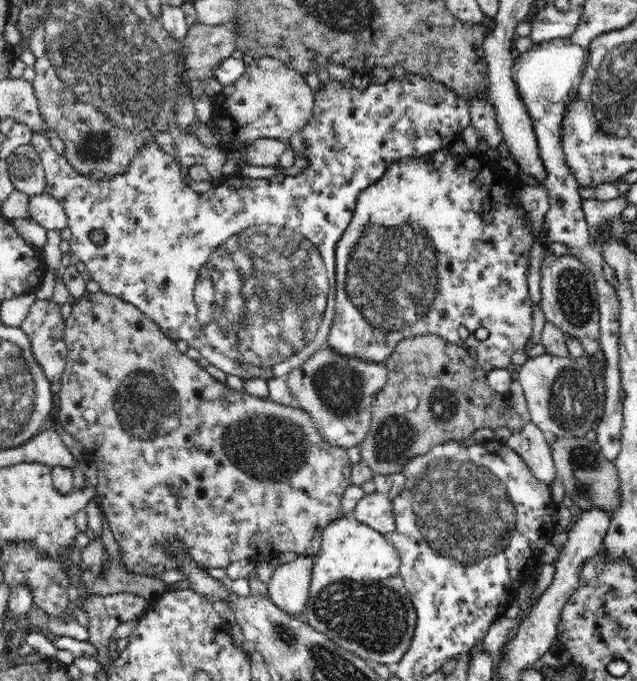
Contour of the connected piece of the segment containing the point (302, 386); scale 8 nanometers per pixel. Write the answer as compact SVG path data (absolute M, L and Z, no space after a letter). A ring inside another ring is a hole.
M326 346L286 376L296 405L308 412L322 439L345 449L358 446L371 427L372 400L388 380L385 363L366 362L336 353Z

